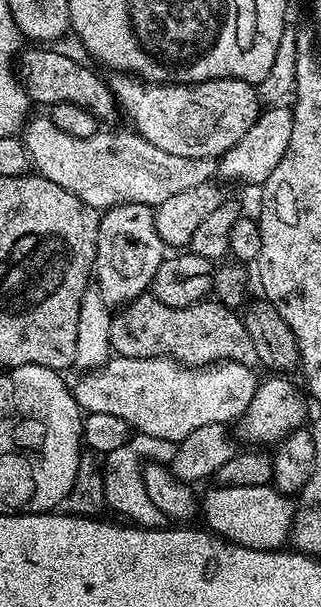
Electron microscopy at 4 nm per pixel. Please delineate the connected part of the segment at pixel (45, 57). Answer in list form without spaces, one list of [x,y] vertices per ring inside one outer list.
[[[33,45],[28,49],[22,50],[19,55],[19,78],[22,87],[28,93],[30,100],[34,104],[45,103],[44,105],[52,105],[54,103],[70,103],[71,105],[83,105],[83,109],[87,109],[87,113],[91,113],[99,121],[105,119],[113,119],[119,115],[117,106],[117,98],[113,95],[113,90],[109,88],[108,82],[104,78],[100,79],[95,72],[89,67],[84,67],[77,59],[72,59],[69,55],[64,55],[61,51],[49,51],[48,46]]]

